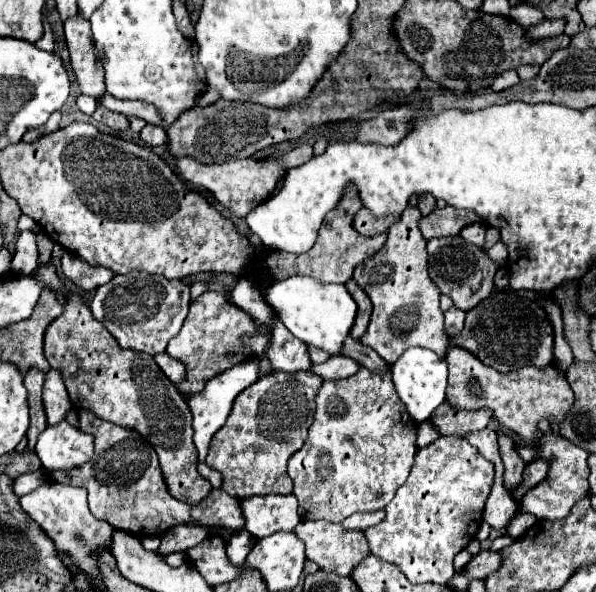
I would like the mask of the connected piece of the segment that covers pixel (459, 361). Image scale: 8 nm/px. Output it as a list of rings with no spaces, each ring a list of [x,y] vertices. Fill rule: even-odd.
[[[453,345],[447,351],[447,363],[449,363],[447,401],[453,407],[469,411],[489,407],[493,411],[495,421],[501,427],[517,433],[527,443],[535,439],[539,419],[551,419],[555,425],[559,425],[573,405],[573,391],[565,375],[561,375],[555,365],[549,365],[547,369],[521,367],[519,371],[499,373],[493,367],[485,367],[469,351]]]

